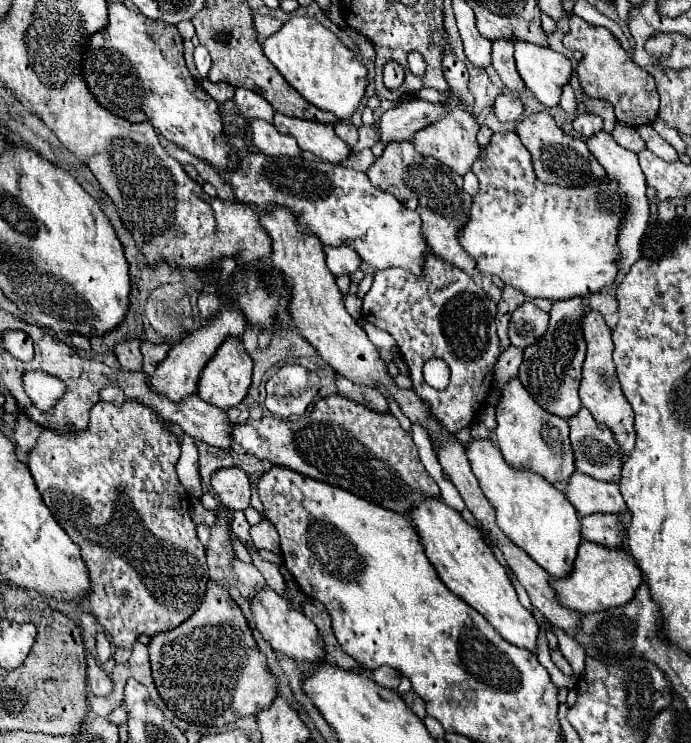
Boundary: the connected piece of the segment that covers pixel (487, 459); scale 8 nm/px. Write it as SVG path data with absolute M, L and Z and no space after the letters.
M474 439L466 445L466 457L480 489L498 515L498 527L524 549L548 575L566 577L572 571L580 545L580 517L570 501L544 477L528 469L508 465L490 439Z

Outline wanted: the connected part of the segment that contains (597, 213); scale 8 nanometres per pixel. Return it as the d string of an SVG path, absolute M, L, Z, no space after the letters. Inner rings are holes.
M494 133L490 143L482 147L480 157L472 165L480 181L478 193L472 197L472 207L466 225L460 229L460 245L476 261L476 271L482 277L500 277L504 285L512 285L526 297L570 299L590 297L608 287L616 275L616 233L622 217L622 205L616 197L616 183L590 181L588 187L564 189L544 185L536 179L532 161L516 133Z

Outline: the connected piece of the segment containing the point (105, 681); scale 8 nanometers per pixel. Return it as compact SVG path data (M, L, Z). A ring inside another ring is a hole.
M88 655L88 679L90 679L90 691L96 697L110 697L110 693L114 691L114 685L110 681L110 677L96 665L96 661Z

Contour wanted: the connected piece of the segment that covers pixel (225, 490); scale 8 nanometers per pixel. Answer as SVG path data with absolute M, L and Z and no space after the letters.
M240 467L218 469L212 475L212 489L220 503L232 511L244 511L251 501L251 483Z

